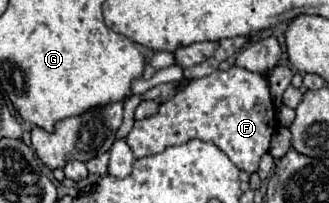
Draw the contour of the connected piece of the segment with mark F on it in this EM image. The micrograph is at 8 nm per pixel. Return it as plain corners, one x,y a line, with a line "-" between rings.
240,66
222,72
216,70
206,78
190,80
174,98
160,104
154,116
136,120
126,144
136,158
146,158
162,152
168,146
184,144
192,138
218,146
240,170
248,174
258,170
258,160
268,152
270,136
276,130
276,114
268,88
268,80

